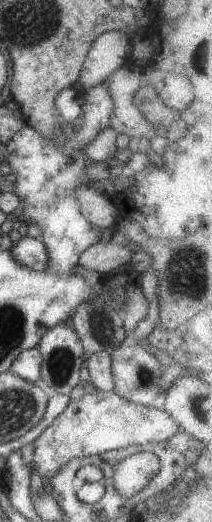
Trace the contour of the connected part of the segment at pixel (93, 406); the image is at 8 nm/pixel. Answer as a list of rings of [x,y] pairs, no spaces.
[[[97,389],[94,392],[85,393],[80,399],[70,400],[64,411],[55,417],[52,424],[42,431],[35,441],[31,469],[36,467],[43,479],[44,477],[50,479],[57,472],[57,469],[60,469],[61,465],[64,465],[72,458],[98,455],[110,450],[127,448],[128,446],[145,446],[146,444],[167,442],[180,431],[182,429],[180,429],[177,421],[171,415],[168,415],[168,412],[164,409],[160,410],[152,406],[135,404],[120,397],[115,391],[103,392]]]

